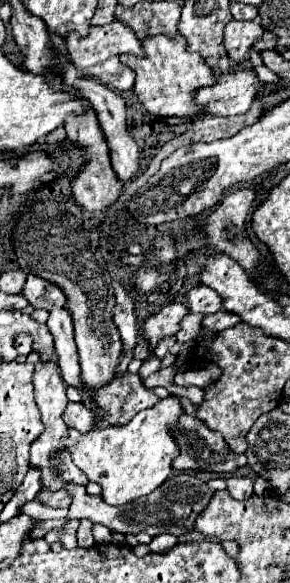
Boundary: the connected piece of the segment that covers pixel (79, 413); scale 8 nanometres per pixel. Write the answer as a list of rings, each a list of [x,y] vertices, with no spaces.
[[[67,403],[67,409],[63,413],[63,421],[67,423],[67,427],[73,427],[81,433],[91,431],[93,427],[93,411],[87,409],[83,403]]]

